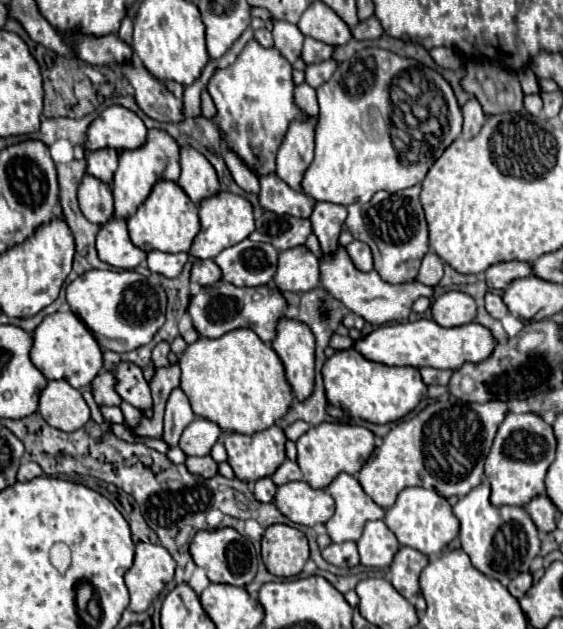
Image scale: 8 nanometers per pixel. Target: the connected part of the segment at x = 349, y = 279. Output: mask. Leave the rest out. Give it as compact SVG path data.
M341 246L333 258L321 258L321 282L327 292L331 292L337 300L341 300L351 312L363 316L369 324L385 324L393 320L405 320L411 316L413 302L419 296L431 296L433 288L421 284L421 282L409 282L409 284L387 284L381 280L377 272L359 272L353 262L349 260L345 248Z

